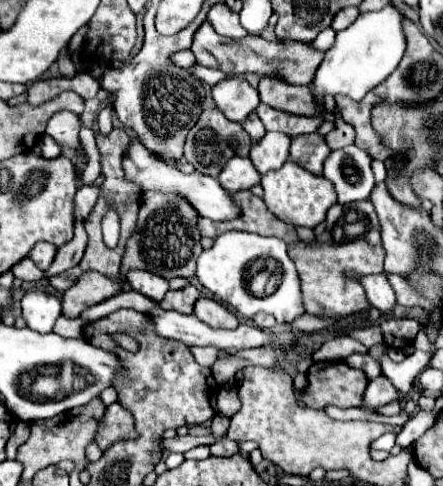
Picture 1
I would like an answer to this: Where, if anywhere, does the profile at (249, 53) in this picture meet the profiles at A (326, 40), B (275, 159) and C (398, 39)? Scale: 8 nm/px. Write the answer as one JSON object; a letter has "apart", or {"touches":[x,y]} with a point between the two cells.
{"A":{"touches":[313,48]},"B":"apart","C":{"touches":[317,68]}}

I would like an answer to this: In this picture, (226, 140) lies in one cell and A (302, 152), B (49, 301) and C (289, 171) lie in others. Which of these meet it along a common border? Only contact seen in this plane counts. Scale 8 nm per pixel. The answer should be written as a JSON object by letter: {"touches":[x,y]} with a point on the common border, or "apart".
{"A":"apart","B":"apart","C":"apart"}

